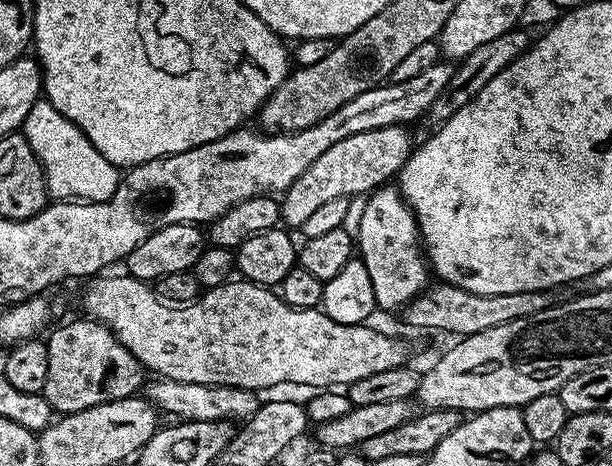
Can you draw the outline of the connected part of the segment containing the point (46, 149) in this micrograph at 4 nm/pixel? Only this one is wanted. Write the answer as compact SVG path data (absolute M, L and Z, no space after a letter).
M40 99L31 106L31 114L27 114L23 125L23 135L35 150L39 162L45 171L45 185L49 187L50 197L57 202L92 202L109 200L115 194L119 179L117 165L107 162L95 146L75 127L51 102Z

